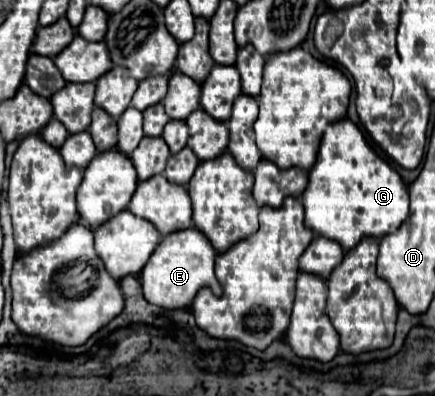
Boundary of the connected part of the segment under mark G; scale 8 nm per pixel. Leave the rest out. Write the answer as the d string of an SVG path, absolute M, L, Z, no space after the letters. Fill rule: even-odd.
M350 119L328 125L318 151L318 161L310 169L308 179L308 187L302 195L306 227L322 237L338 241L344 251L352 249L362 237L380 239L394 233L410 215L408 189L402 177L374 153L362 131Z

